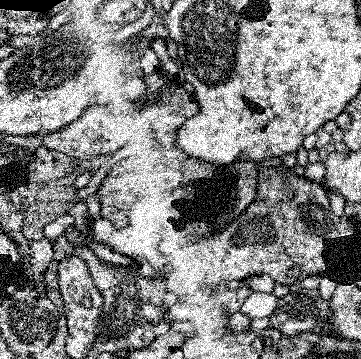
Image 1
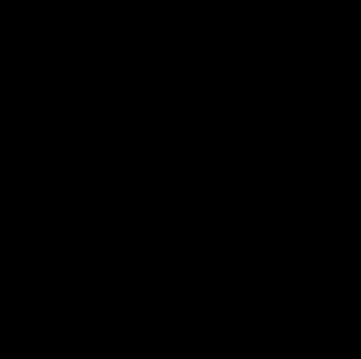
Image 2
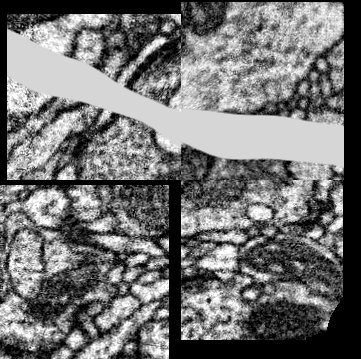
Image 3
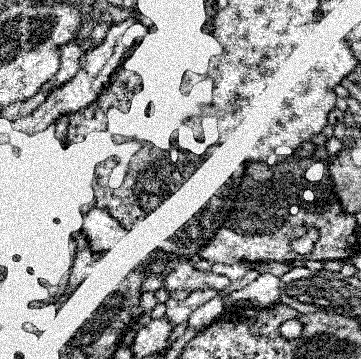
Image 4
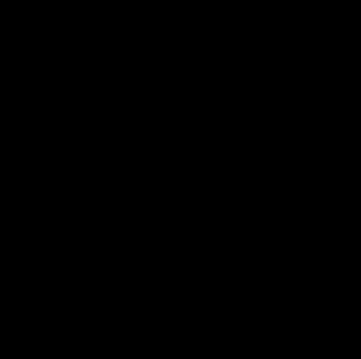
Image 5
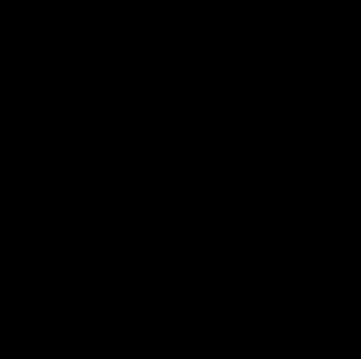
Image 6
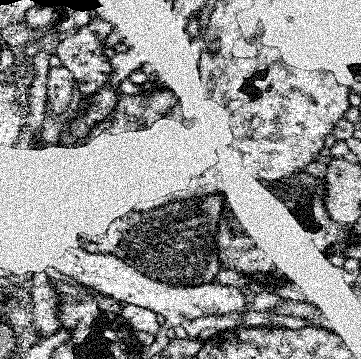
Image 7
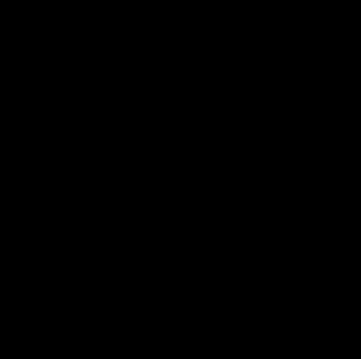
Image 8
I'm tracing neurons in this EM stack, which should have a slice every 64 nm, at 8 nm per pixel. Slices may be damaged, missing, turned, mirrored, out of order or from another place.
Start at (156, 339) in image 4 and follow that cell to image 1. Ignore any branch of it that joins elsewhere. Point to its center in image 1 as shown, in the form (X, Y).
(162, 347)

